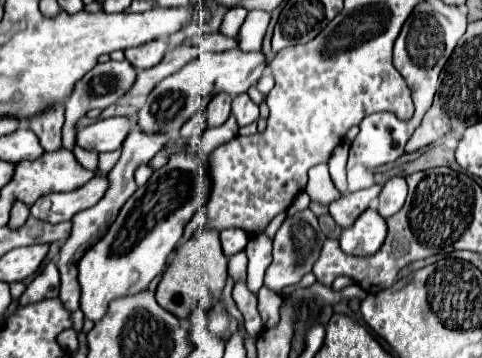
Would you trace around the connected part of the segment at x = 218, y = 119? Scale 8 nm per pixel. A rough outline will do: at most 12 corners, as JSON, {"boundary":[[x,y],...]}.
{"boundary":[[216,94],[206,108],[210,128],[226,122],[232,98]]}

